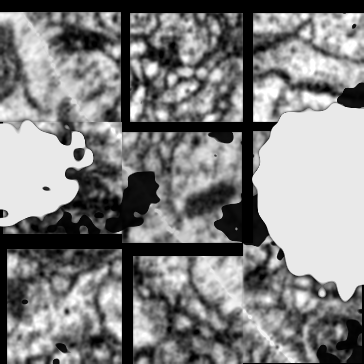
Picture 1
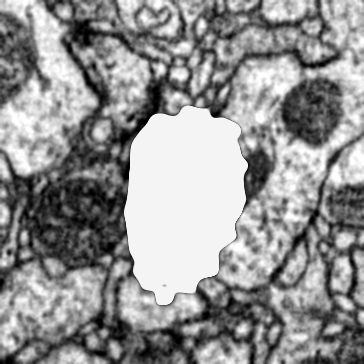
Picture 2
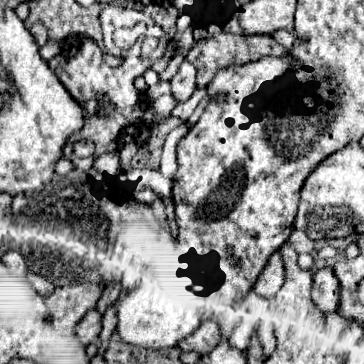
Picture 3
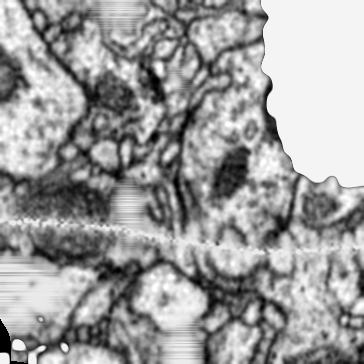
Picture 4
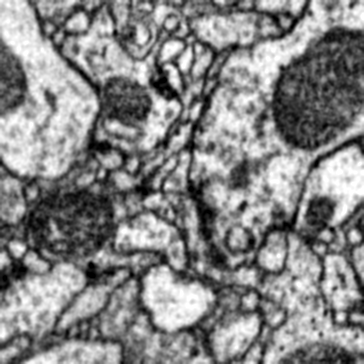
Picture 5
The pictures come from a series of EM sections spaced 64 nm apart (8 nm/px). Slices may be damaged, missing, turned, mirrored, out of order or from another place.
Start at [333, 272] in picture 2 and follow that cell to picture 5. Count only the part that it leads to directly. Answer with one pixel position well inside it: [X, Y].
[340, 285]

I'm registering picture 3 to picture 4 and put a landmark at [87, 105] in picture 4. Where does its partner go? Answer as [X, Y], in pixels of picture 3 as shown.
[86, 121]

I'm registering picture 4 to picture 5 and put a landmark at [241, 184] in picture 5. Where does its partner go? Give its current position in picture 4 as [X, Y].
[233, 184]

